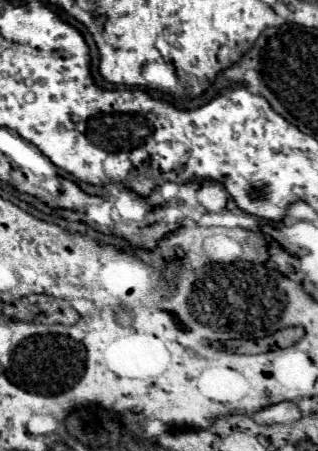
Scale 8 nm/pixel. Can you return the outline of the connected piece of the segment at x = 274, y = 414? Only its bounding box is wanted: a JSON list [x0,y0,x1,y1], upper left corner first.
[253,403,301,425]

